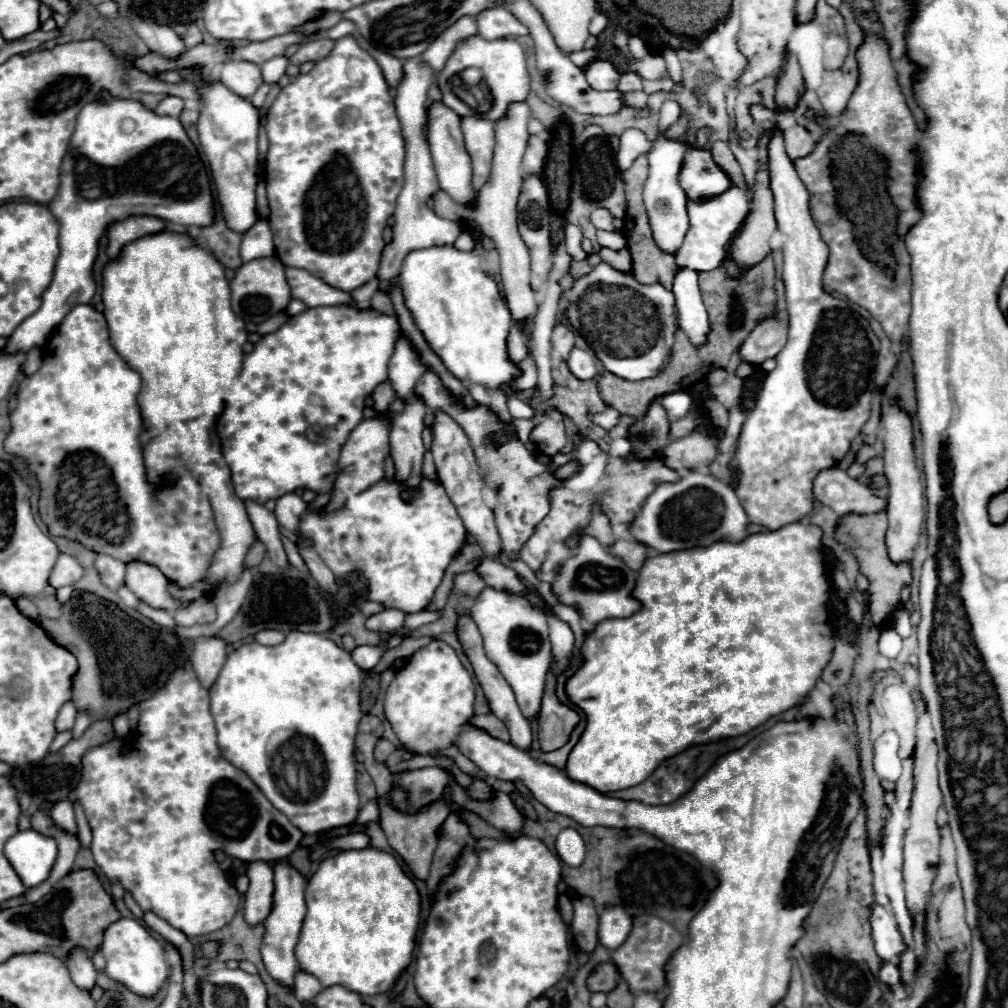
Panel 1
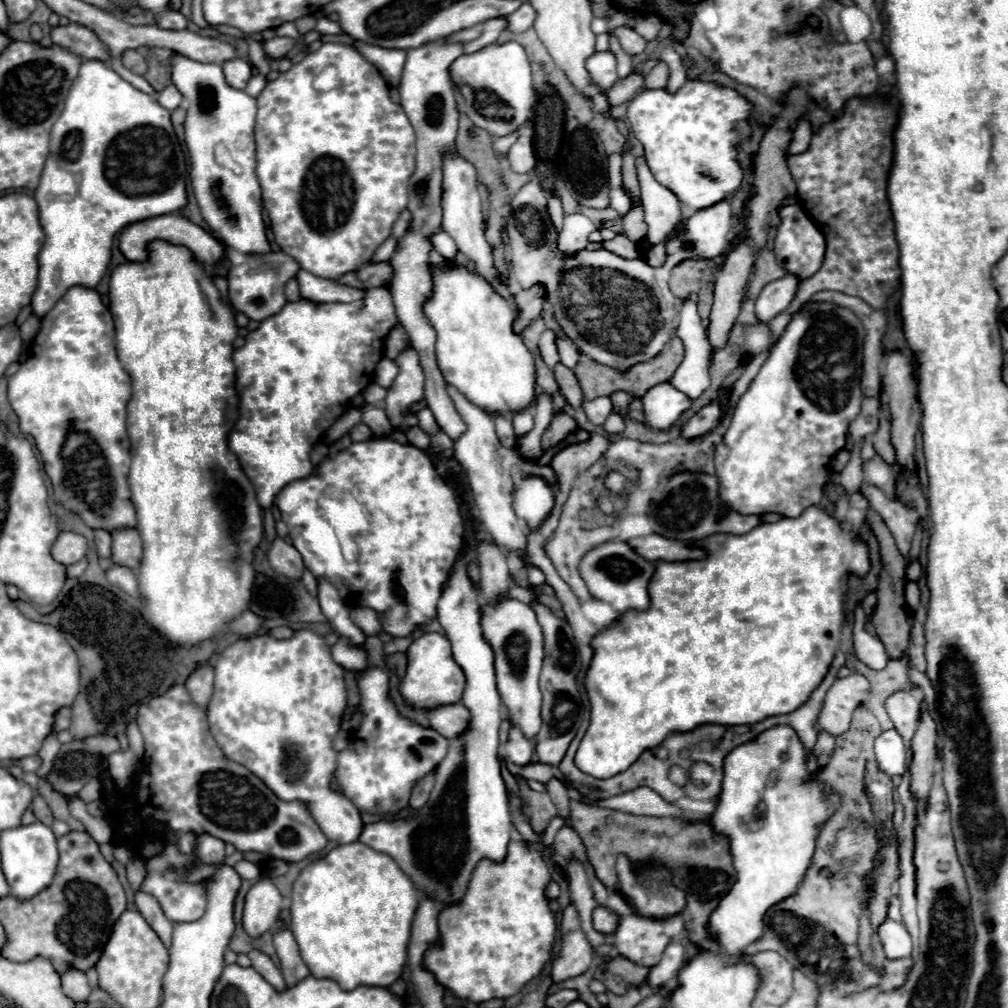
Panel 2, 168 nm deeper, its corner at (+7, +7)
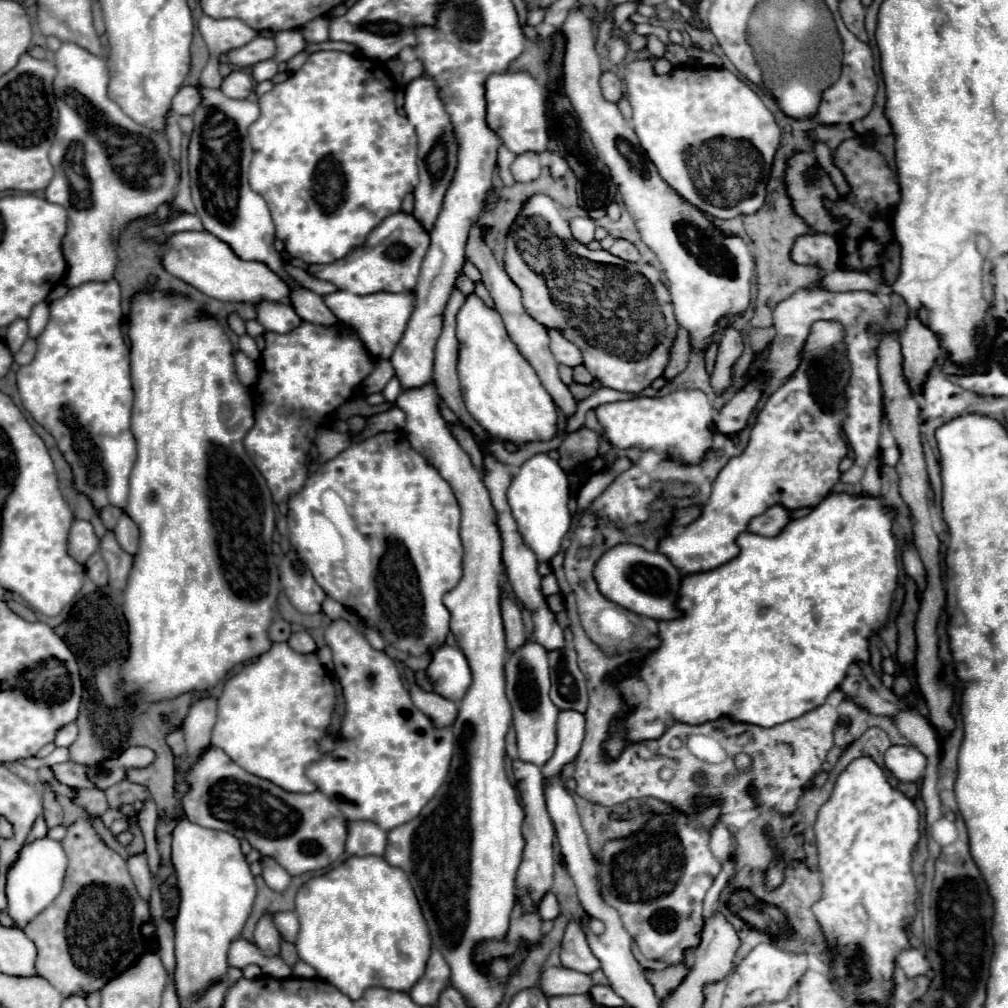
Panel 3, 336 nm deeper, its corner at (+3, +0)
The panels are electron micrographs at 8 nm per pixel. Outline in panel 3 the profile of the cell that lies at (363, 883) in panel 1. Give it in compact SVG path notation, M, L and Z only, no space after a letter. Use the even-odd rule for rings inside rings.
M350 856L330 872L308 880L296 896L296 914L300 932L296 950L300 960L316 968L318 976L328 980L340 992L358 1000L366 988L382 986L390 990L410 990L426 970L430 956L430 936L418 900L404 870L390 866L382 856Z

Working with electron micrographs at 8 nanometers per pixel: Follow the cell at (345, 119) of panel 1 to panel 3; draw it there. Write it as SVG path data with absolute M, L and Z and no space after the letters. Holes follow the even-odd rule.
M320 50L310 54L306 64L294 72L288 80L276 84L270 92L262 94L258 100L260 106L260 118L250 126L250 144L254 150L252 164L250 164L250 188L258 192L272 214L274 226L276 226L276 238L280 238L286 246L286 252L292 258L300 258L308 264L330 264L332 260L344 258L354 246L360 246L366 236L380 224L384 218L392 216L392 212L398 212L402 206L402 200L408 192L412 192L418 184L418 166L416 166L416 150L418 140L412 124L406 116L400 116L394 104L394 78L386 64L378 60L368 60L366 56L352 56L346 52L336 50Z

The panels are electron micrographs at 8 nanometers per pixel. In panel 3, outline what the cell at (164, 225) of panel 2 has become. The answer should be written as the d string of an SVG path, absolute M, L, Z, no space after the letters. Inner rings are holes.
M210 232L172 234L164 240L160 252L162 252L162 264L170 274L182 278L184 282L192 284L194 288L216 300L248 302L254 306L262 304L262 300L272 304L292 304L290 302L292 288L284 278L272 272L264 262L238 258L226 242L218 240Z

